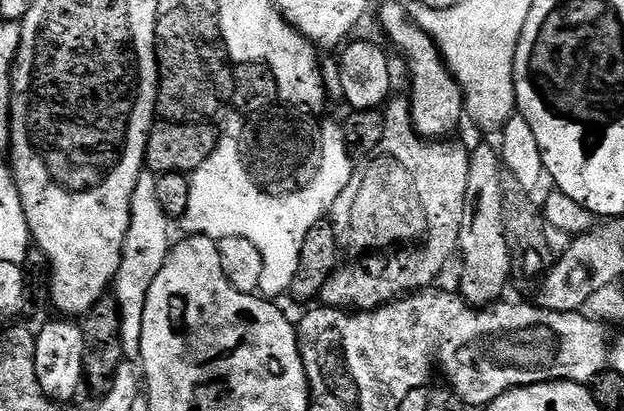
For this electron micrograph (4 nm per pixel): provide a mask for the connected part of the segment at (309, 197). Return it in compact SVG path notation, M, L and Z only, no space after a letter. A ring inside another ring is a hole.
M324 120L321 124L322 158L319 171L311 183L295 192L284 195L271 194L258 187L252 177L245 181L237 181L233 185L231 171L237 167L233 157L233 143L229 139L218 140L217 147L190 176L190 202L187 211L179 218L179 225L188 236L207 237L213 240L223 238L243 238L250 240L259 253L263 255L263 272L259 278L260 296L266 300L278 300L293 285L293 297L297 301L309 301L320 298L327 279L333 274L337 265L337 240L332 224L326 220L331 214L339 195L353 178L355 161L346 145L344 126L339 122Z

